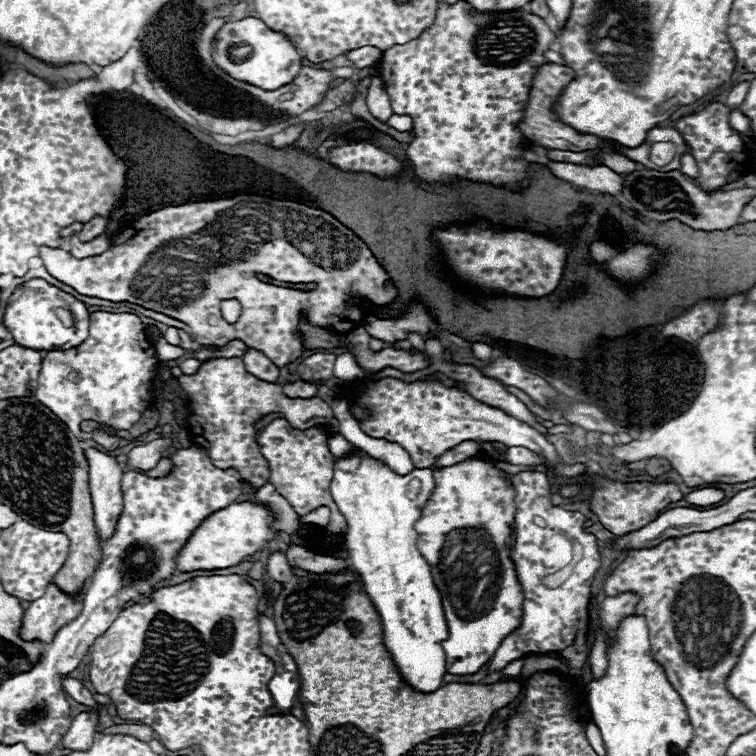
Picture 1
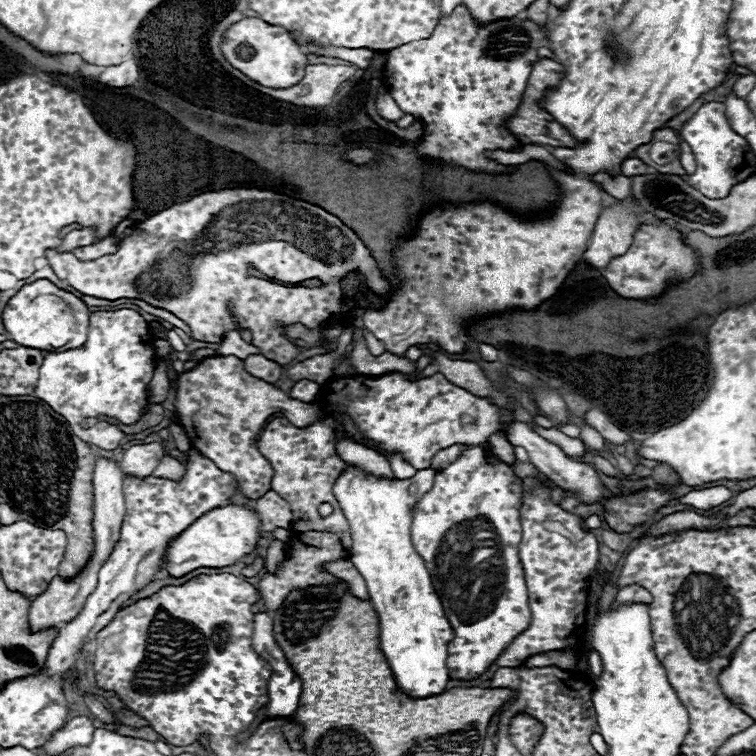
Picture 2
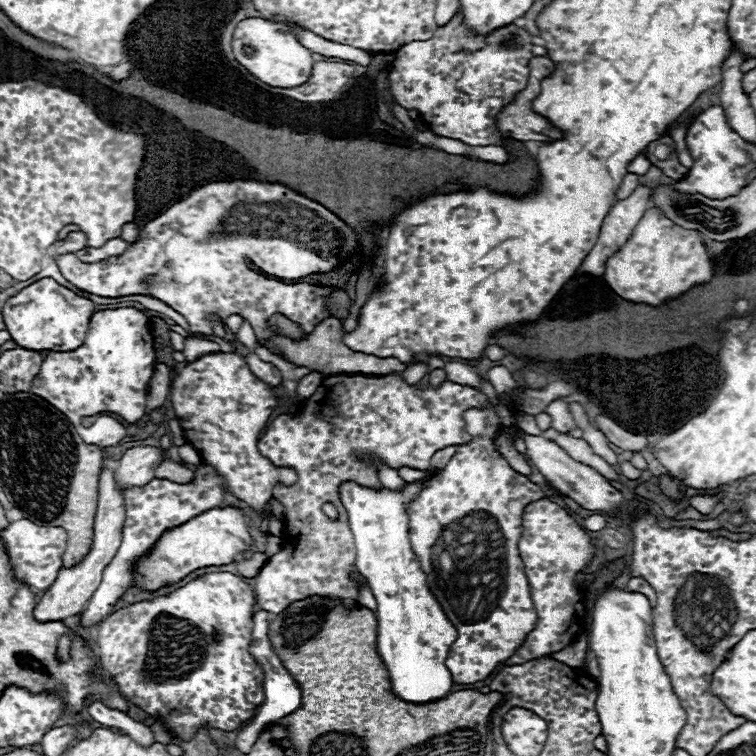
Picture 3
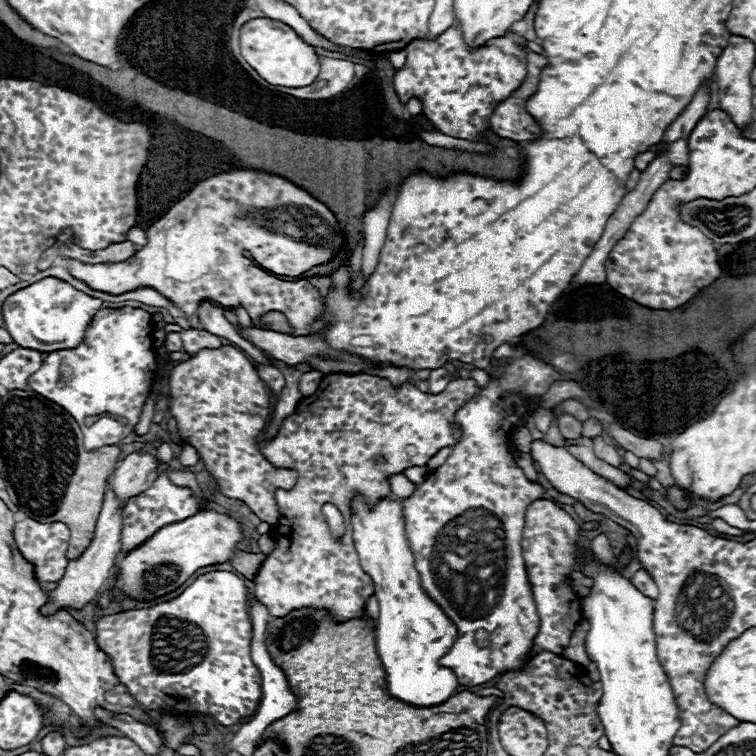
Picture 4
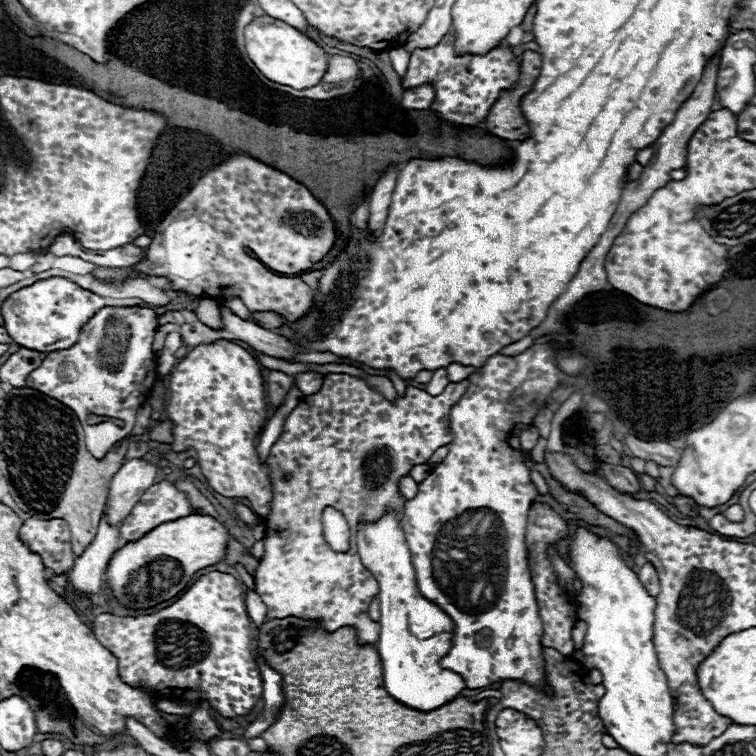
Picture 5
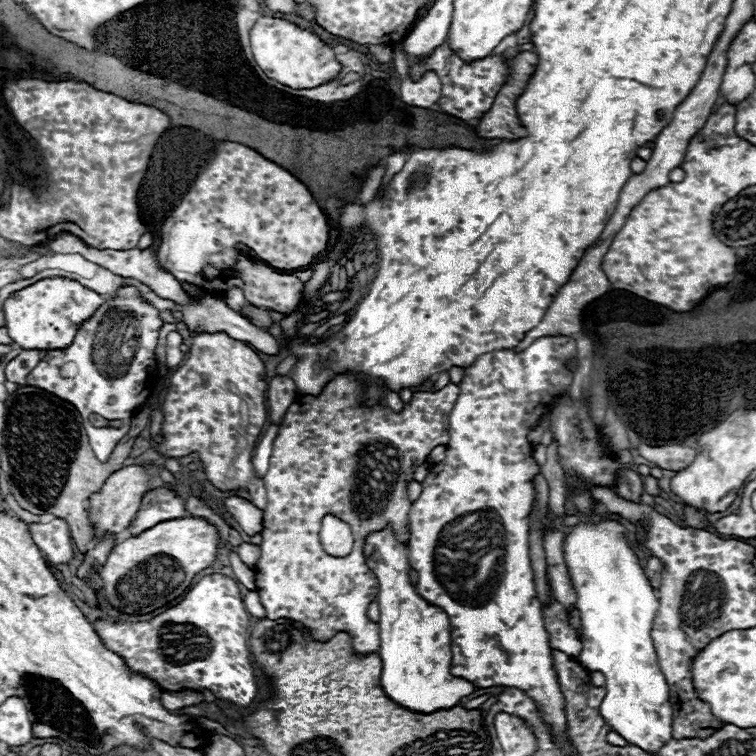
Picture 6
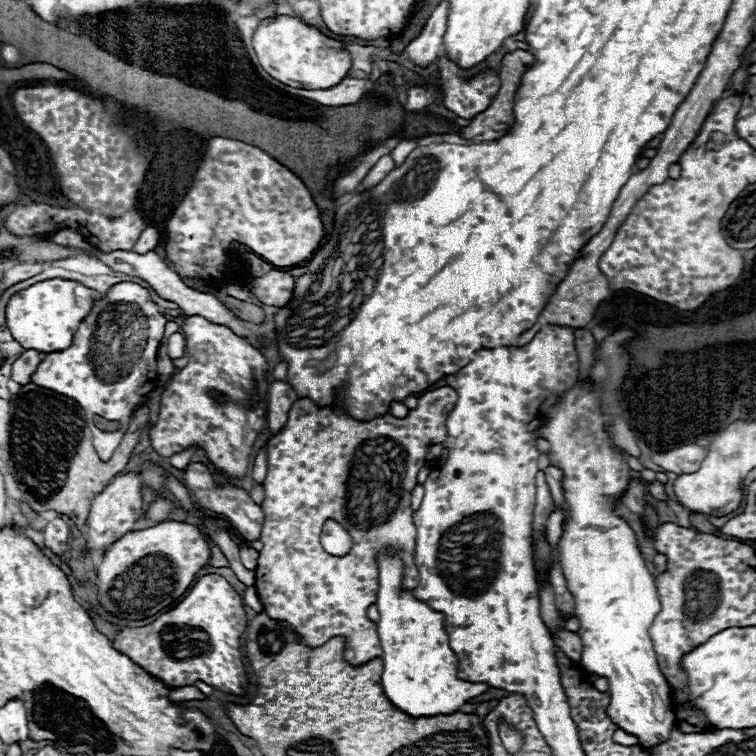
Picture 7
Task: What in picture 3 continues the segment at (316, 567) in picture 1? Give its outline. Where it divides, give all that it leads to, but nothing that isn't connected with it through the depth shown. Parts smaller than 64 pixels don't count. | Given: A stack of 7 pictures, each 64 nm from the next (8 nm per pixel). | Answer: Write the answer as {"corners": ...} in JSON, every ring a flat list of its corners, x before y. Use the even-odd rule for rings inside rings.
{"corners":[[362,586,362,588,358,590,358,602,360,602,362,606,370,608,370,610,376,610,376,600,374,600,374,596,372,596,372,592,370,592,368,586]]}

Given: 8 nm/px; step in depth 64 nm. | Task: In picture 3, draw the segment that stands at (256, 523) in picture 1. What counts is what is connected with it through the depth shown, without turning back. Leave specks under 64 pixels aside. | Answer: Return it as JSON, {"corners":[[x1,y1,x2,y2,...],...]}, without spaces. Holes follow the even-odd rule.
{"corners":[[234,506,212,508,210,512,202,512,202,516,196,516,194,520,182,524,182,528,174,528,166,532,158,540,152,554,146,556,138,566,140,578,136,580,136,586,144,590,156,590,162,584,182,580,184,576,188,576,198,568,230,564,234,562,236,554,248,550,250,544,252,544,252,536,242,510]]}

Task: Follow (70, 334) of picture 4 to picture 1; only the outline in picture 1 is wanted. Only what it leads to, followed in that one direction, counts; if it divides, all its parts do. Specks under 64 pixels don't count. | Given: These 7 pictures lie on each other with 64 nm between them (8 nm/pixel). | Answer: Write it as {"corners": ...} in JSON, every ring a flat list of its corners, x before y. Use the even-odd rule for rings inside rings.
{"corners":[[32,278,32,280,20,284,12,292,12,296,8,300,8,306,6,306,6,312,4,312,4,326,12,334,14,342,22,344,26,348,68,350,68,348,74,348,74,346,82,344,88,338,88,312,86,312,86,306,82,302,80,304,78,302,80,300,76,300,74,296,70,296,66,292,60,292,56,286,50,286,46,280],[60,296,62,296,62,308,70,310,76,318,74,326,64,326,60,322,60,318,56,316,56,308,60,308],[78,316,84,316,84,318,78,318]]}

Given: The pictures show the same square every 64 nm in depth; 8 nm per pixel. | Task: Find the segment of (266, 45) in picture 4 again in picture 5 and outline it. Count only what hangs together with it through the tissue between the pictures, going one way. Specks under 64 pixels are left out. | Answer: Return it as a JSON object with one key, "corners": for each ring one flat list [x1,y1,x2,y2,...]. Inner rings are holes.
{"corners":[[260,16,254,18,246,28,244,28,244,42,246,42,246,52,254,66,272,82,278,82,282,86,290,86,296,90,310,88,320,82,320,78,326,72,326,54,320,46,316,46,314,40,298,32,296,28,288,26,282,20,270,18,270,16]]}

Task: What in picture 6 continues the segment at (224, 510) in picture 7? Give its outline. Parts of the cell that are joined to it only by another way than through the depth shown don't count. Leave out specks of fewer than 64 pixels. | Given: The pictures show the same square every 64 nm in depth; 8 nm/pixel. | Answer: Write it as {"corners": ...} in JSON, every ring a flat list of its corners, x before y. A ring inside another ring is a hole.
{"corners":[[228,496,226,510,234,516,234,520,242,526,242,530,248,536,254,536,256,532,262,530,262,510,254,508,252,502,248,502,240,496]]}

